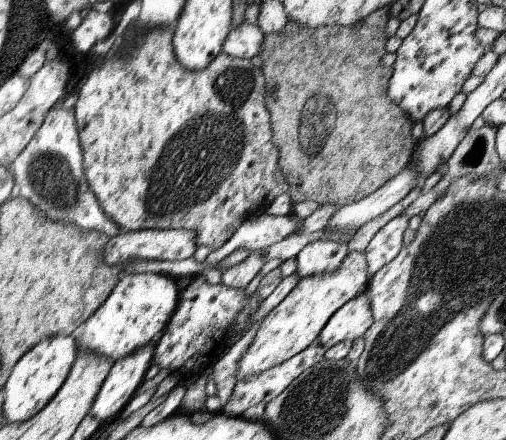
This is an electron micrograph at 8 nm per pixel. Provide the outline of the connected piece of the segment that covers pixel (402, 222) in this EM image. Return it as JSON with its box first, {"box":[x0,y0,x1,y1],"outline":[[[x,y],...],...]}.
{"box":[361,215,408,292],"outline":[[[404,215],[394,217],[387,222],[370,241],[366,247],[365,255],[368,263],[367,284],[361,288],[362,292],[366,290],[372,277],[389,262],[392,262],[402,246],[402,237],[404,230],[408,227],[408,220]]]}

